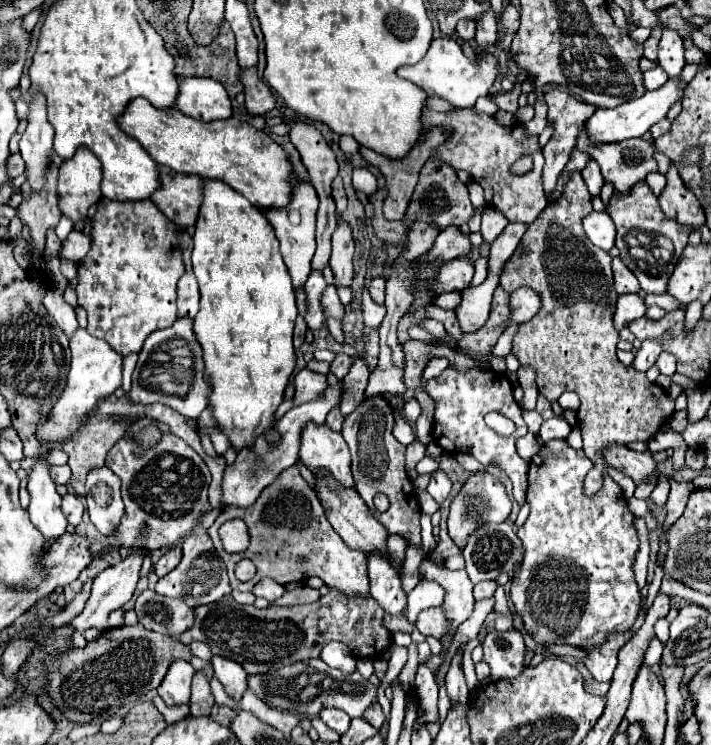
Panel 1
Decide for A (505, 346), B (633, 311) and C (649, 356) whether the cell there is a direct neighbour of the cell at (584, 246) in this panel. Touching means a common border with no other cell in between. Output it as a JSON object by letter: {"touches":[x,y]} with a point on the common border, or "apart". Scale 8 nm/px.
{"A":{"touches":[513,336]},"B":{"touches":[613,314]},"C":{"touches":[636,369]}}

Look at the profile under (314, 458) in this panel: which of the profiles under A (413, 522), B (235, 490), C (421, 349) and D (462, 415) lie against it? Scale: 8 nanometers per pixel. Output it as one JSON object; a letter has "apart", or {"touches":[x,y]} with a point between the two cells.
{"A":{"touches":[350,457]},"B":{"touches":[302,431]},"C":"apart","D":"apart"}

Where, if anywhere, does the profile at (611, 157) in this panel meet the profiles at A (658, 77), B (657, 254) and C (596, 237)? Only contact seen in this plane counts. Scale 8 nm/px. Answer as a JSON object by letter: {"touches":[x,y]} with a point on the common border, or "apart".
{"A":"apart","B":{"touches":[631,188]},"C":"apart"}

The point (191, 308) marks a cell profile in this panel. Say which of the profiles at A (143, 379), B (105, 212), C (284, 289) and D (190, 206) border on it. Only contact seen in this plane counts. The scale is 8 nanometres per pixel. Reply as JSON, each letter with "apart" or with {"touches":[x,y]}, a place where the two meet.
{"A":{"touches":[186,316]},"B":{"touches":[176,295]},"C":{"touches":[199,293]},"D":"apart"}

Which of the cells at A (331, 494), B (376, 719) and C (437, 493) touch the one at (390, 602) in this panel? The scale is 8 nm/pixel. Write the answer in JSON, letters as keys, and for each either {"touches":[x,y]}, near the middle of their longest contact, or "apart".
{"A":{"touches":[378,551]},"B":"apart","C":"apart"}

